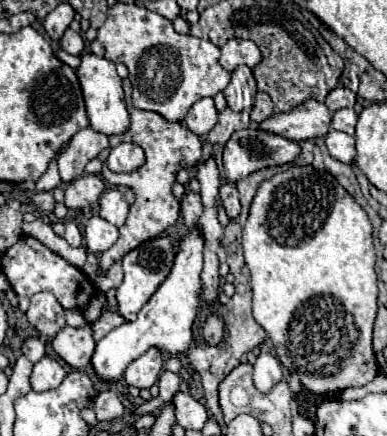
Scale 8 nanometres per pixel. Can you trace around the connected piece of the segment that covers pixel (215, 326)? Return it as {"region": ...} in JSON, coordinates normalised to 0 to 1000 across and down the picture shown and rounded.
{"region":[[[540,720],[535,739],[525,748],[525,775],[530,775],[535,794],[566,794],[576,784],[576,766],[581,766],[576,734],[561,720]]]}

